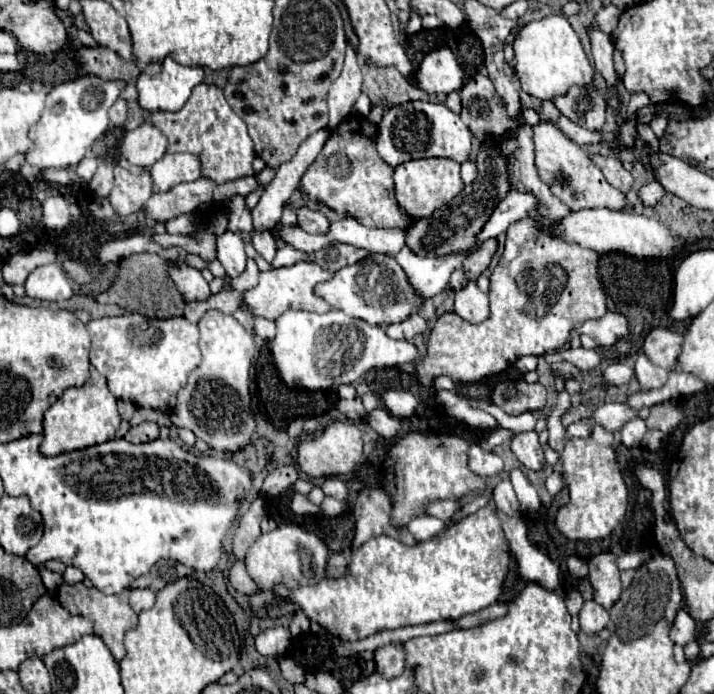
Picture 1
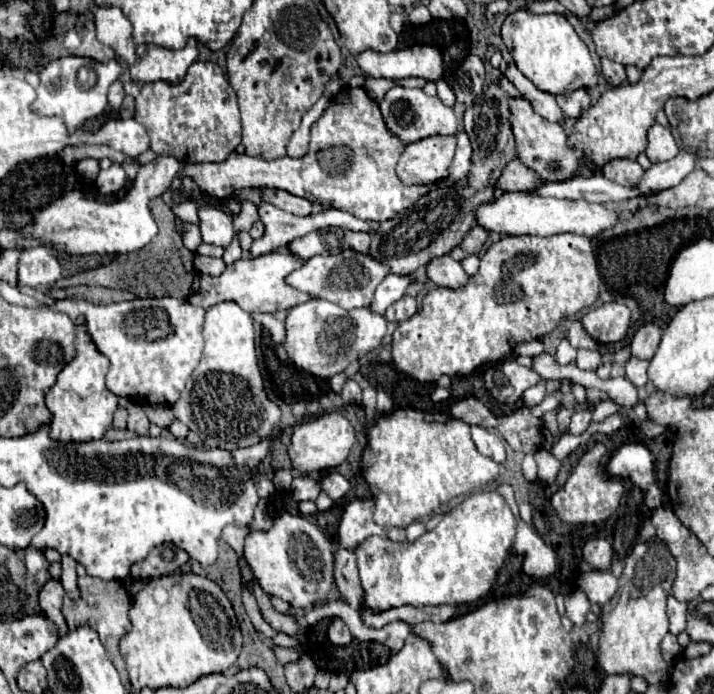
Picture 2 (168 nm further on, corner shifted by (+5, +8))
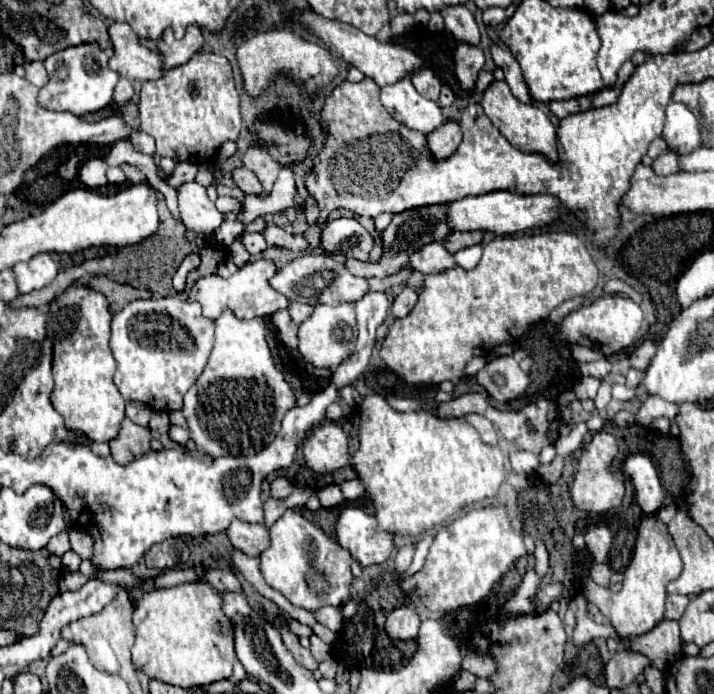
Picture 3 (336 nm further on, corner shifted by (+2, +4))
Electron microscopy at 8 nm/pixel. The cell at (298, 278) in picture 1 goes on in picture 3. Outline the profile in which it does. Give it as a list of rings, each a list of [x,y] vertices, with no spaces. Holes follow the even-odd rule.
[[[259,258],[255,262],[247,262],[229,278],[221,278],[217,274],[199,278],[189,292],[189,302],[199,302],[205,318],[211,318],[211,320],[219,318],[223,310],[233,310],[233,314],[237,314],[237,318],[271,316],[273,312],[289,306],[289,300],[269,286],[269,278],[275,274],[275,270],[277,268],[271,260]]]

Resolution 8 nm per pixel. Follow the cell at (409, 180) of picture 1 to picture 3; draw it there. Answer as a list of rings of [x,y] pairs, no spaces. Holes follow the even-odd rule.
[[[447,120],[441,130],[433,130],[433,134],[427,136],[429,150],[437,160],[449,158],[457,146],[461,144],[461,126],[453,120]]]

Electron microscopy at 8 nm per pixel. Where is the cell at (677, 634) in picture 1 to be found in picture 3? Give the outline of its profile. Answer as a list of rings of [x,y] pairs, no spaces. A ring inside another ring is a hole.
[[[669,594],[665,602],[665,618],[669,620],[679,620],[681,614],[687,608],[687,596],[683,594]]]

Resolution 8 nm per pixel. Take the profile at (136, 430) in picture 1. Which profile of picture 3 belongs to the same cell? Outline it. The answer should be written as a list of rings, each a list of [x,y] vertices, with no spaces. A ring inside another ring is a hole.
[[[127,402],[127,418],[133,420],[135,424],[147,428],[149,416],[151,416],[151,408],[149,406],[145,406],[141,402]]]

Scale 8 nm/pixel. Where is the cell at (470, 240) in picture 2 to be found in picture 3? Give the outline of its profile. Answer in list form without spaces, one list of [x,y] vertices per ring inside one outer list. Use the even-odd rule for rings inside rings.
[[[451,232],[449,238],[445,238],[445,248],[453,254],[457,250],[463,250],[463,248],[469,248],[469,246],[475,246],[475,244],[481,244],[483,240],[483,232]]]

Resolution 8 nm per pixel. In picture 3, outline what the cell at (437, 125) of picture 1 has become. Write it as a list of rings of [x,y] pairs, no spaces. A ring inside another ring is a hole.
[[[401,78],[401,82],[383,86],[381,104],[399,124],[423,134],[433,132],[445,122],[439,104],[423,98],[409,78]]]

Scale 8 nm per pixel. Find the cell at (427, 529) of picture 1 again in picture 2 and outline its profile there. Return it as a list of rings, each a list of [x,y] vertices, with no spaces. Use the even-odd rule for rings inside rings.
[[[412,522],[412,524],[406,528],[406,540],[408,540],[408,542],[414,542],[414,540],[420,538],[424,532],[426,532],[426,524],[424,524],[424,522]]]

